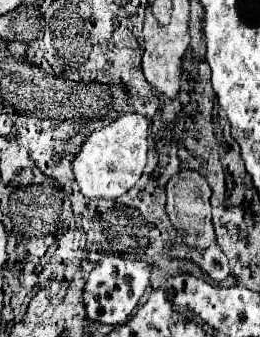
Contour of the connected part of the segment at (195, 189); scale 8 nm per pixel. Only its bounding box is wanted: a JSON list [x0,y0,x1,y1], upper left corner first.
[166,171,216,247]

